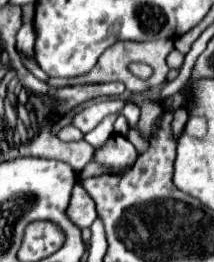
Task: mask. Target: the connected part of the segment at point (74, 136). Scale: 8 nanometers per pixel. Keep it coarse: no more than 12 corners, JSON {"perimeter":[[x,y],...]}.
{"perimeter":[[74,125],[58,131],[62,141],[80,141],[80,133]]}

